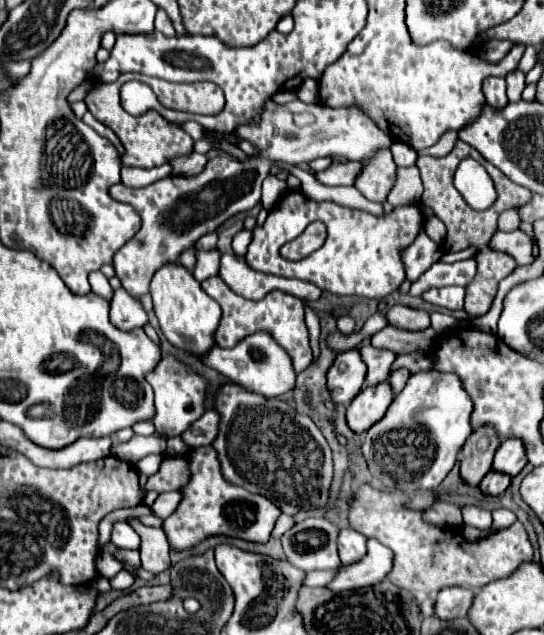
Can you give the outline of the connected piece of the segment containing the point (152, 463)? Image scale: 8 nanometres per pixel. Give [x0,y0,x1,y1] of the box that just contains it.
[136,454,162,476]

